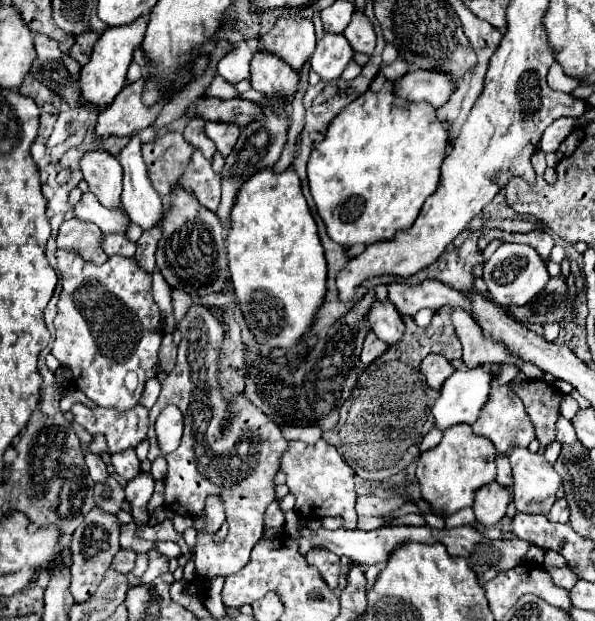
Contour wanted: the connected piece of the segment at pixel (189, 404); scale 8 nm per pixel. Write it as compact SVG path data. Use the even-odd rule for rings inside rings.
M193 303L193 307L189 309L189 313L185 315L185 319L181 321L179 331L181 331L181 337L183 337L183 339L181 339L181 343L179 343L177 363L175 363L173 371L167 373L167 377L163 379L163 383L161 383L161 395L159 395L157 403L151 407L151 415L149 415L149 419L151 419L151 425L149 425L149 443L151 443L151 447L149 447L149 461L155 461L155 459L159 457L159 443L157 443L157 435L155 435L155 421L157 421L159 413L161 413L167 405L177 405L179 411L181 411L183 417L185 417L185 433L183 433L181 445L179 445L173 453L167 453L167 455L165 455L165 459L167 459L167 463L169 463L169 471L167 471L167 477L165 477L165 505L167 505L167 507L173 507L171 511L175 511L175 513L179 513L179 515L197 517L197 515L203 513L203 503L205 503L207 495L221 495L221 497L223 497L223 501L225 501L225 515L227 515L227 521L229 521L229 537L227 537L221 545L213 545L213 535L199 533L199 535L197 535L197 545L195 545L195 567L197 567L197 573L199 573L201 577L209 577L209 579L215 577L215 575L225 575L225 577L227 577L227 575L233 575L233 573L237 573L239 569L243 569L243 565L249 561L249 553L251 553L253 545L255 545L257 539L261 537L261 531L263 531L263 513L265 513L267 505L269 505L271 501L275 501L275 483L273 483L273 479L275 479L275 475L277 475L277 471L279 471L281 455L283 455L285 449L287 449L287 441L285 441L285 437L281 435L281 427L279 427L273 419L269 419L263 411L259 411L245 395L233 395L231 405L229 405L229 401L225 401L223 389L219 389L219 363L217 363L219 351L221 351L221 345L223 345L223 335L225 335L225 331L223 331L223 325L215 319L215 315L209 313L209 307L203 307L203 305L199 305L199 303ZM223 421L229 421L229 429L227 429L227 431L223 429Z

